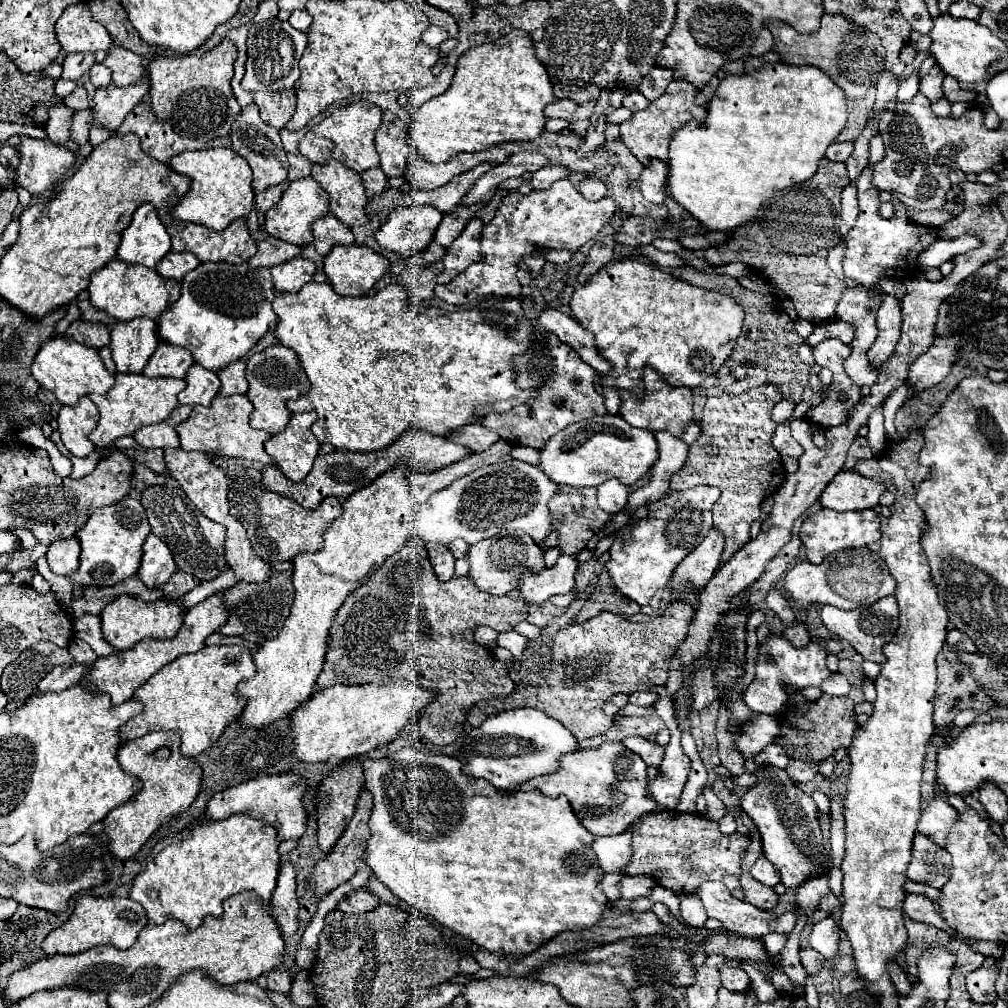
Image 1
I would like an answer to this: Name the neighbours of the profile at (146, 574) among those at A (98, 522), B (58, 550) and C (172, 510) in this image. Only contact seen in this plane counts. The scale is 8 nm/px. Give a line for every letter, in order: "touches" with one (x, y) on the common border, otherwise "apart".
A: touches (142, 553)
B: apart
C: touches (167, 547)

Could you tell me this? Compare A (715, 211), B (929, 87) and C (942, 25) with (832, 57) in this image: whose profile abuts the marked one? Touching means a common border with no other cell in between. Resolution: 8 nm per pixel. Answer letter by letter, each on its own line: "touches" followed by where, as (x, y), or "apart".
A: touches (819, 69)
B: apart
C: apart

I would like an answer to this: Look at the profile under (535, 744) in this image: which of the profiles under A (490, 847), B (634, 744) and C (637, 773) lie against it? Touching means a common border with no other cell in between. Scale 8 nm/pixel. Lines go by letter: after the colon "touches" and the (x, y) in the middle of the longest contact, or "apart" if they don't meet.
A: touches (475, 778)
B: apart
C: touches (546, 773)

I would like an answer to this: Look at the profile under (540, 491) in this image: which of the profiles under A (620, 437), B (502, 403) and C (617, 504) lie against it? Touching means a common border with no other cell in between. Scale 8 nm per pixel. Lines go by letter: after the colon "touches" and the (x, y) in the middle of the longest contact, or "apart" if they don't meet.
A: touches (547, 476)
B: apart
C: apart

